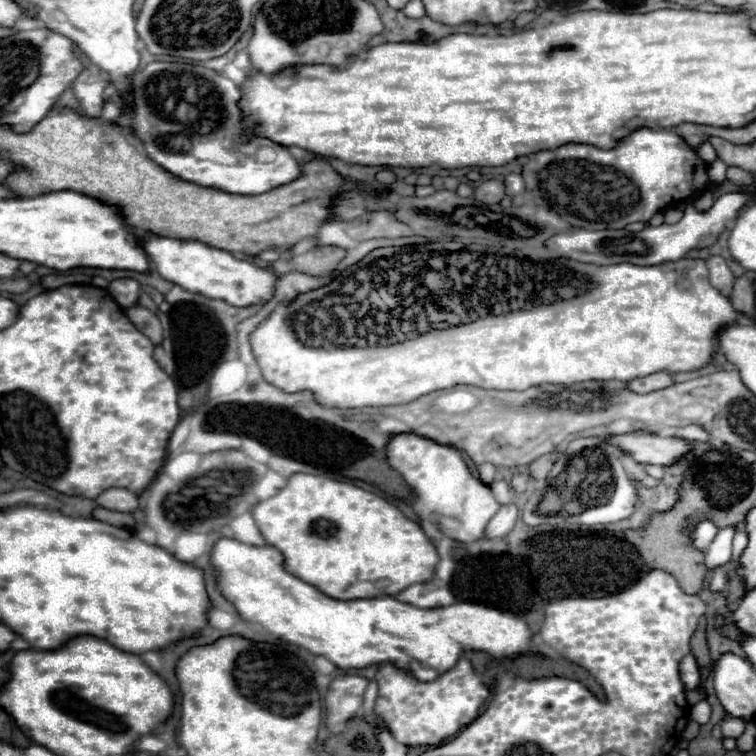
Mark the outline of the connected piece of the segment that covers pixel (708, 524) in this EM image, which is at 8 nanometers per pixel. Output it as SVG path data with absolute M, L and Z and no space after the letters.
M709 519L699 521L699 523L691 529L691 533L689 533L689 539L691 539L693 549L705 553L707 547L709 547L709 545L713 543L713 539L717 537L717 533L719 533L719 529L715 527L713 521L709 521Z

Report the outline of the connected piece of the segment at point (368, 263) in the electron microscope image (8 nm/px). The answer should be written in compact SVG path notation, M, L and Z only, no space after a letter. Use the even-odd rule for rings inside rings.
M433 241L433 243L423 243L423 245L411 245L411 247L381 247L381 249L375 249L375 251L371 251L371 253L369 253L369 255L365 255L365 257L363 257L363 259L361 259L361 261L359 261L359 263L355 263L355 265L351 265L351 267L347 267L347 269L345 269L345 271L341 271L341 273L339 273L339 275L337 275L337 277L335 277L335 279L333 279L333 281L331 281L331 283L327 283L327 285L323 285L323 287L319 287L319 289L311 289L311 291L307 291L307 293L301 293L301 295L297 295L297 297L295 297L295 299L293 299L293 301L289 301L289 303L279 303L279 305L277 305L277 307L275 307L275 309L273 309L273 311L271 311L271 315L269 315L269 317L267 317L267 319L265 319L265 321L263 321L263 323L259 323L259 325L257 325L257 327L255 327L255 331L253 331L253 333L251 333L251 335L249 335L249 343L251 343L251 353L253 353L253 357L255 357L255 359L257 359L257 365L259 365L259 369L261 369L261 375L263 375L263 379L265 379L265 381L267 381L267 383L271 383L271 385L273 385L273 387L277 387L277 389L281 389L281 391L285 391L285 393L299 393L299 391L311 391L311 393L313 393L313 399L315 399L315 403L319 403L319 405L321 405L321 407L341 407L341 409L347 409L347 407L381 407L381 405L399 405L399 403L411 403L411 401L415 401L415 399L419 399L419 397L423 397L423 395L427 395L427 393L433 393L433 391L439 391L439 389L451 389L451 387L455 387L455 385L473 385L473 387L483 387L483 389L529 389L529 387L535 387L535 385L547 385L547 383L553 383L553 385L573 385L573 383L581 383L581 381L591 381L591 379L595 379L595 381L609 381L609 379L619 379L619 381L631 381L631 379L637 379L637 377L643 377L643 375L651 375L651 373L659 373L659 371L669 371L669 373L679 373L679 371L693 371L693 369L701 369L701 367L703 367L703 365L707 365L707 363L709 363L709 361L711 361L711 355L713 355L713 347L715 347L715 345L717 345L717 339L715 339L715 335L717 335L717 331L719 331L719 329L721 329L721 327L723 327L723 325L729 325L729 323L733 323L733 321L735 321L735 319L737 319L737 317L739 317L739 313L737 313L737 311L735 311L735 309L733 309L733 307L731 307L731 303L729 303L729 299L727 299L727 297L723 297L723 295L721 295L721 293L719 293L719 291L715 291L715 287L711 287L711 283L709 283L709 279L707 279L707 265L705 265L705 261L703 261L703 259L689 259L689 257L685 257L685 259L679 259L679 261L675 261L675 263L661 263L661 265L655 265L655 267L635 267L635 265L633 265L633 263L619 263L619 265L611 265L611 267L599 267L599 265L587 265L587 263L575 263L575 261L569 261L569 259L563 259L563 257L553 257L553 255L539 255L539 251L531 251L531 253L525 253L525 251L515 251L515 253L511 253L511 255L497 255L497 253L489 253L489 249L487 249L487 247L479 247L479 245L463 245L463 243L459 243L459 241ZM389 283L391 283L391 285L395 285L395 289L393 289L393 291L395 291L395 295L393 295L393 299L391 299L391 301L389 301L389 303L387 303L387 299L385 299L385 297L383 297L383 295L377 295L377 293L379 293L379 287L383 287L383 285L389 285ZM397 285L413 285L413 287L411 287L411 291L409 291L409 293L401 293L401 291L397 291Z

